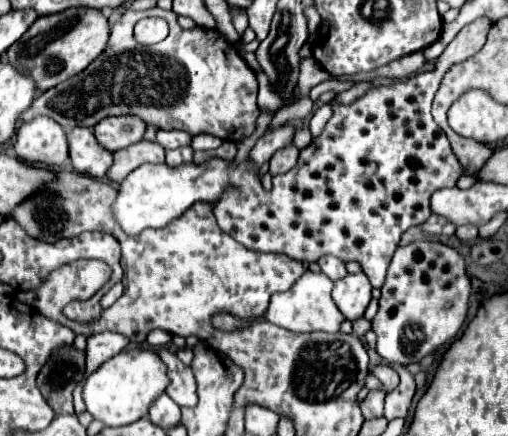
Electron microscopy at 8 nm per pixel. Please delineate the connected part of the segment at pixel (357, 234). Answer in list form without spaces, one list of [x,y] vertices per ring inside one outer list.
[[[486,17],[466,25],[438,57],[432,71],[420,71],[402,79],[400,83],[376,87],[348,107],[334,107],[332,119],[324,125],[322,133],[300,151],[298,163],[288,173],[274,177],[270,193],[264,191],[258,169],[250,159],[238,165],[234,161],[226,163],[226,159],[210,159],[210,163],[200,165],[184,163],[182,167],[144,163],[142,167],[134,169],[118,189],[120,193],[112,207],[116,221],[128,235],[138,235],[148,227],[166,227],[172,219],[186,213],[194,203],[202,201],[214,207],[214,215],[222,231],[232,235],[244,247],[254,251],[286,253],[292,259],[308,263],[318,261],[322,255],[334,255],[342,261],[358,261],[372,287],[382,287],[402,233],[412,225],[424,223],[432,215],[430,195],[440,187],[456,185],[458,177],[464,173],[464,167],[450,149],[446,133],[434,123],[430,107],[444,73],[484,47],[490,25],[492,21]]]

